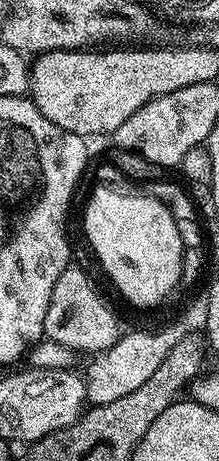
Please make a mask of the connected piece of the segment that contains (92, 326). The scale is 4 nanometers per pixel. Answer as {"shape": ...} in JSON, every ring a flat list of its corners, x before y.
{"shape":[[76,266,65,268,63,274,59,274,59,282,55,282,55,290,51,290,51,302,47,302,45,336,59,342,59,346,67,346,72,352,96,354,110,348,117,341,118,335,117,320,113,317,112,310,105,305,104,298,97,293,96,286,89,281,88,274]]}

